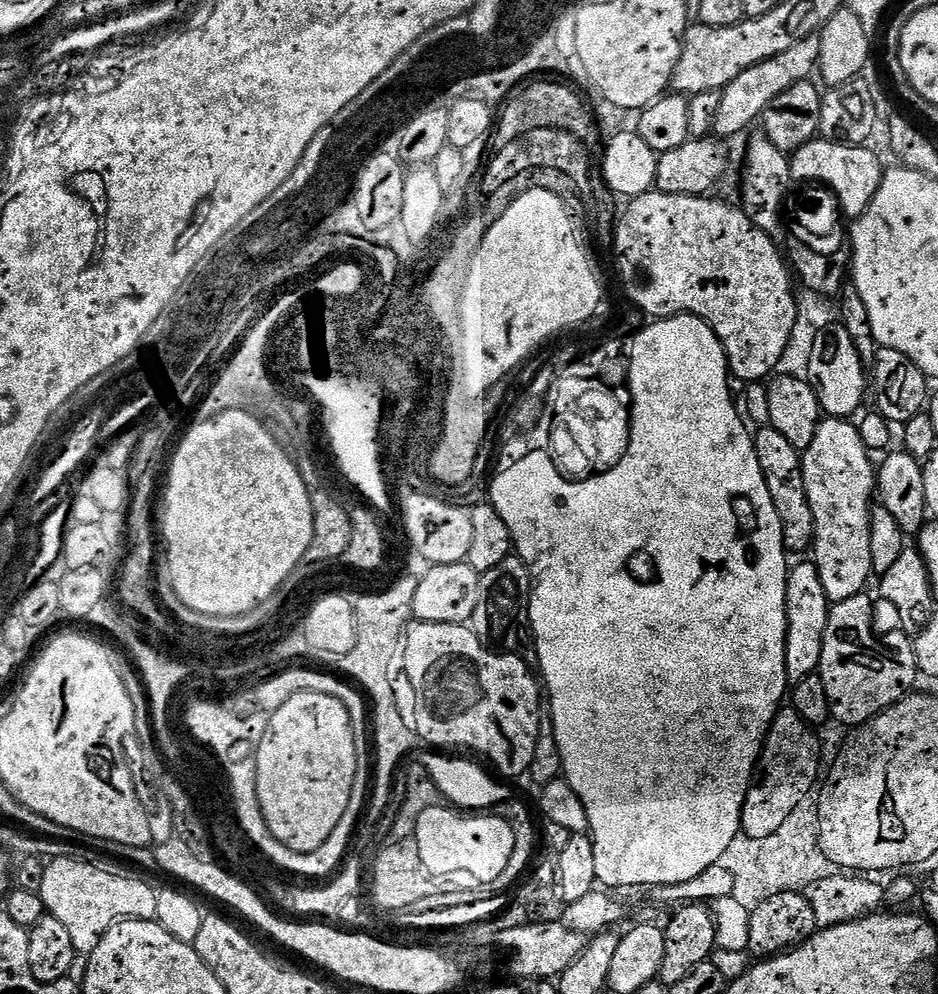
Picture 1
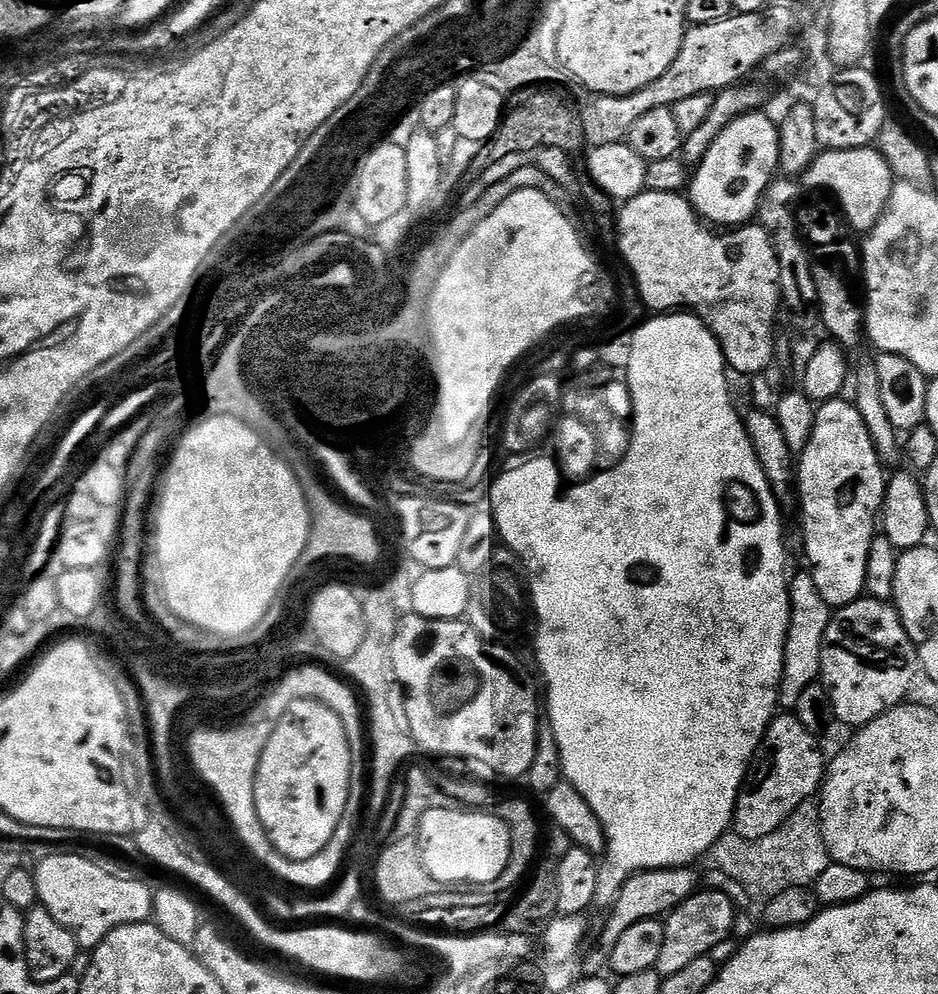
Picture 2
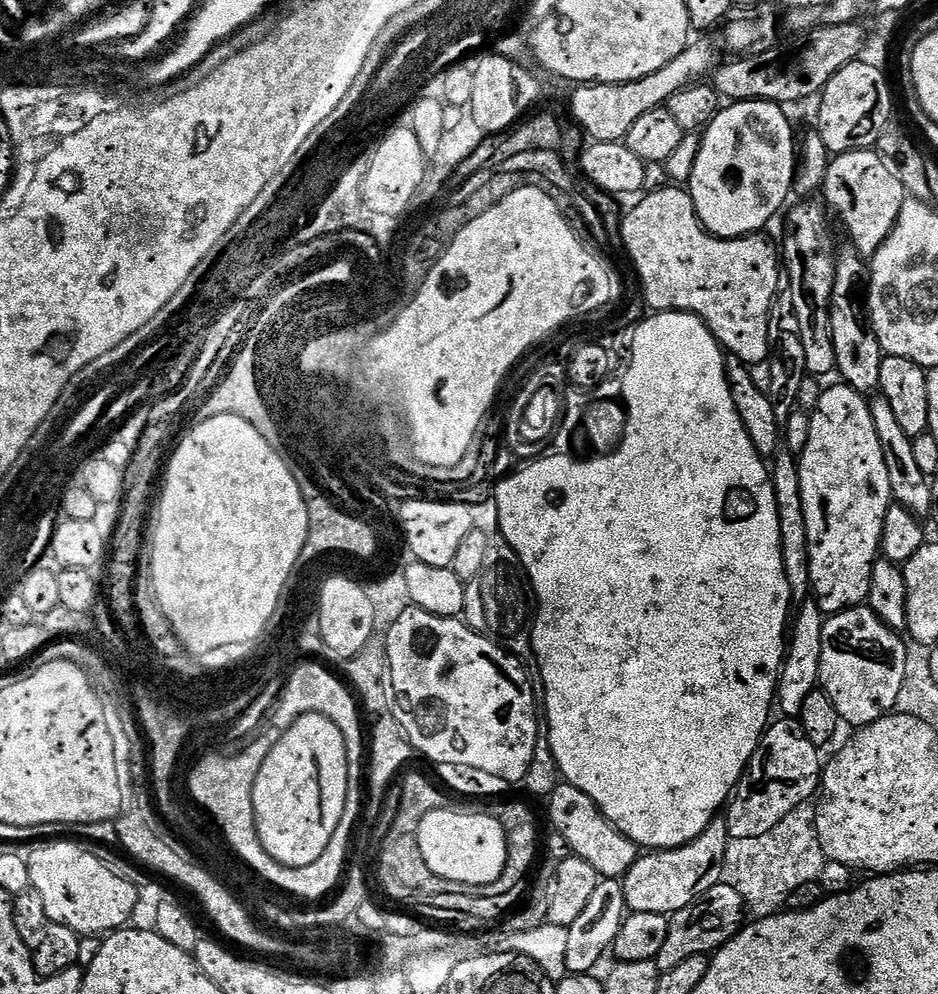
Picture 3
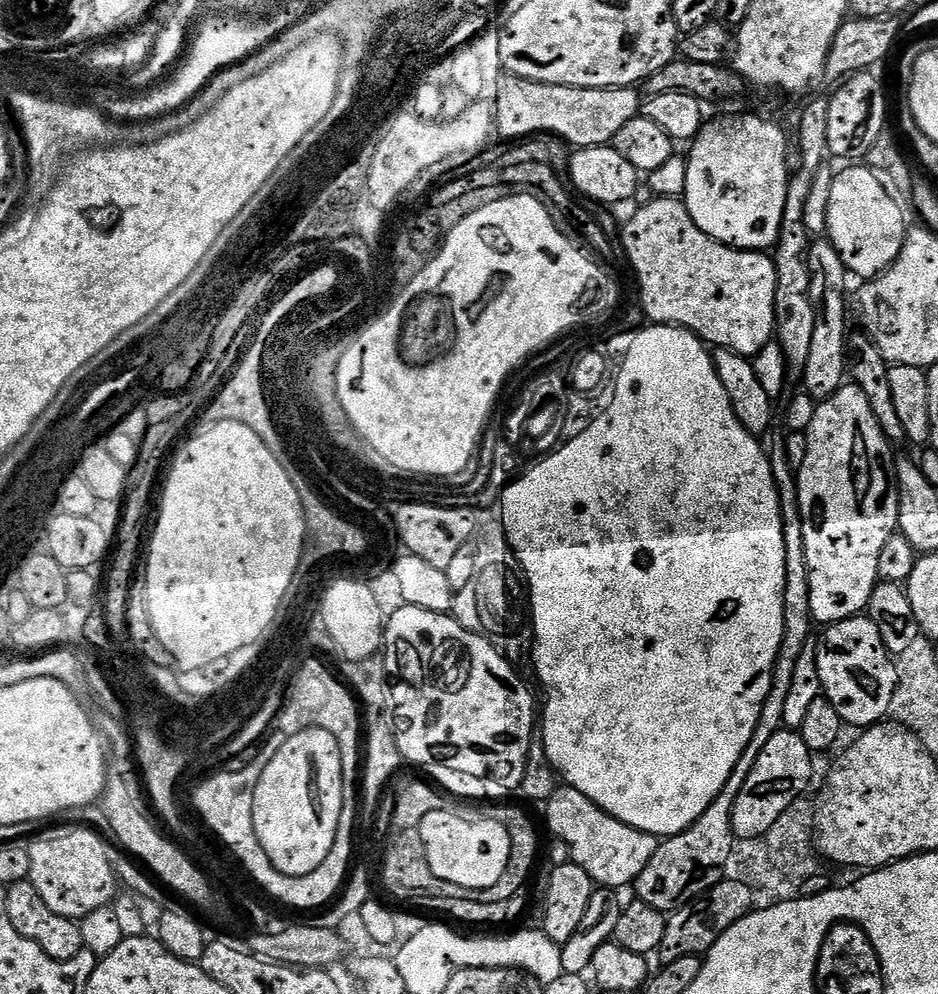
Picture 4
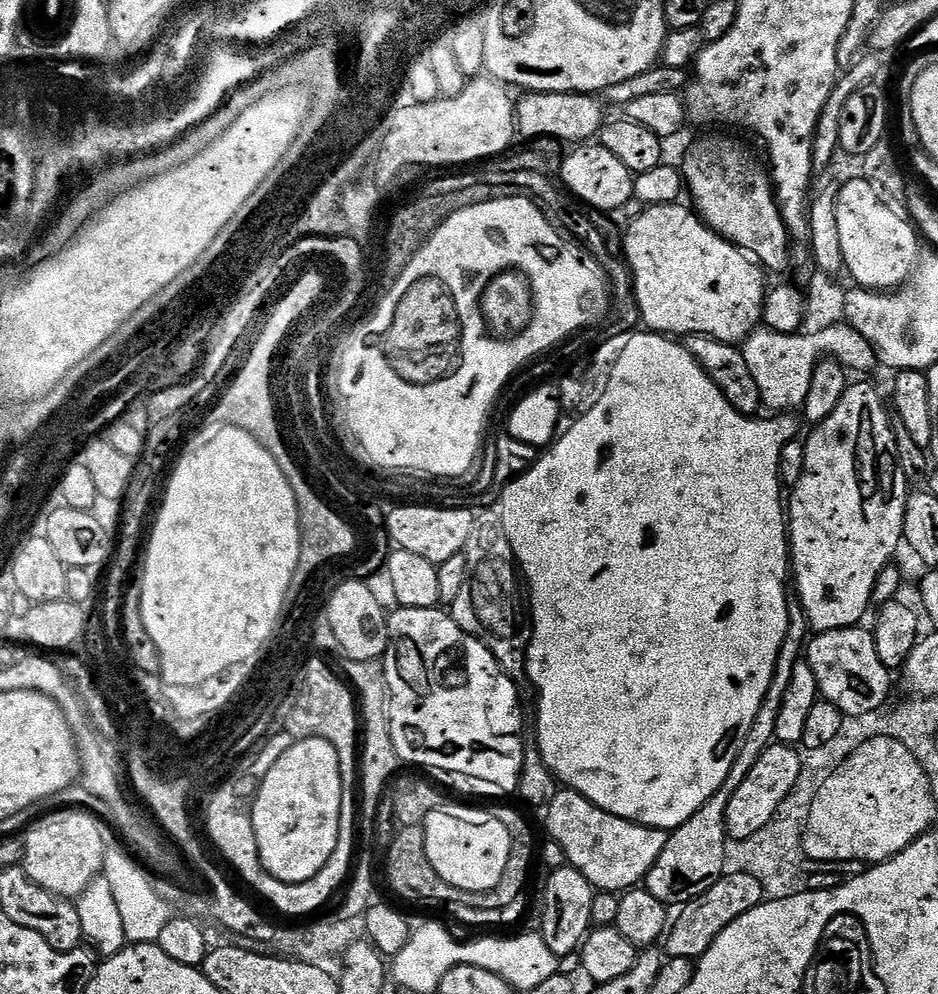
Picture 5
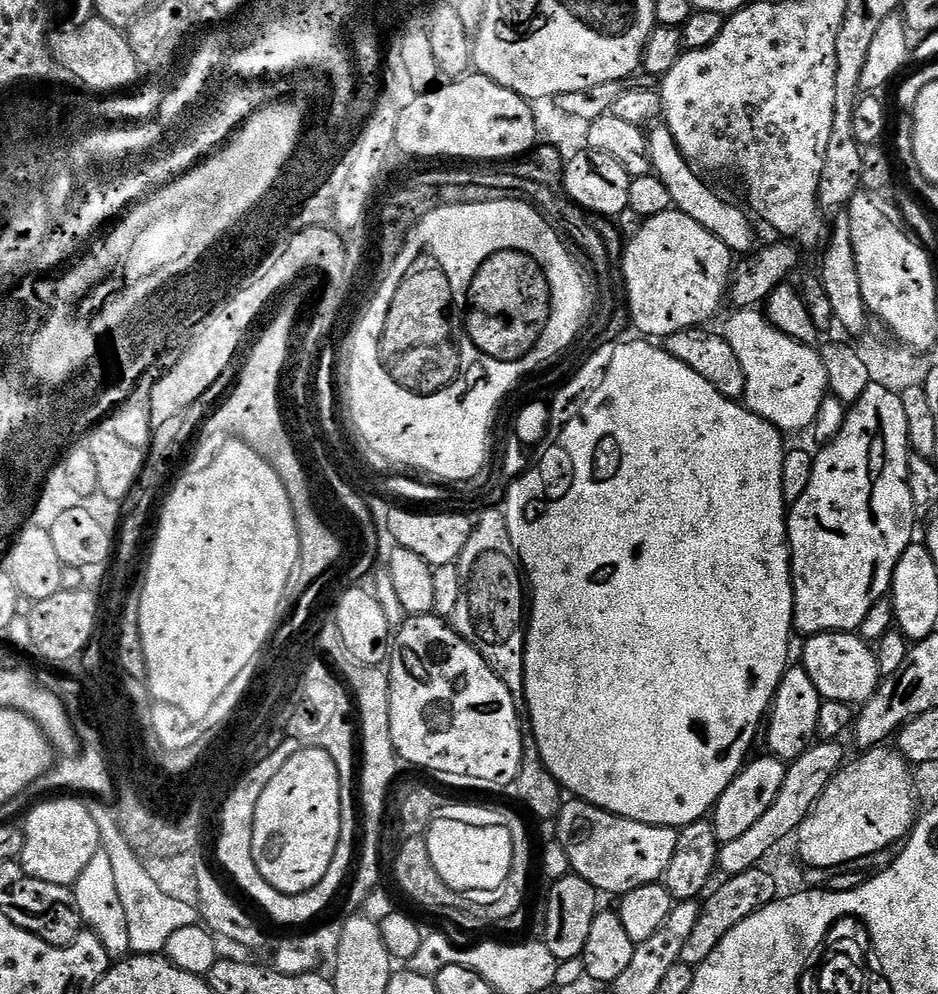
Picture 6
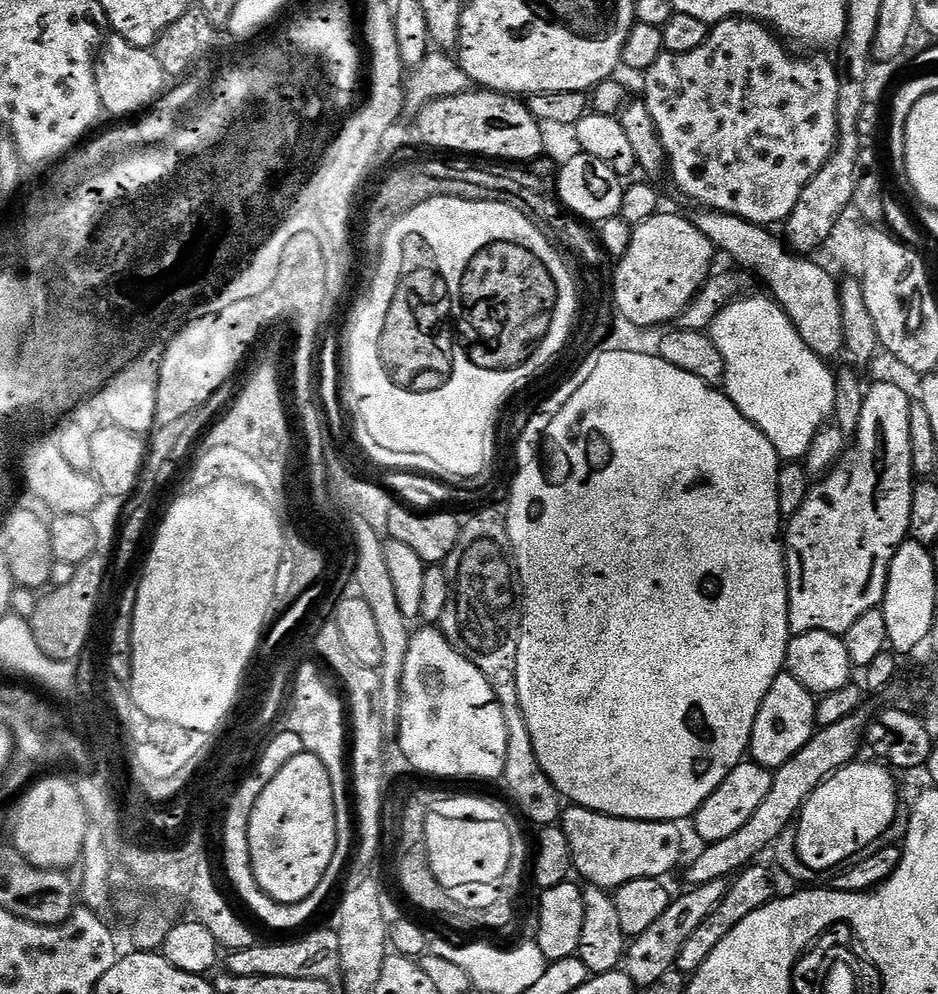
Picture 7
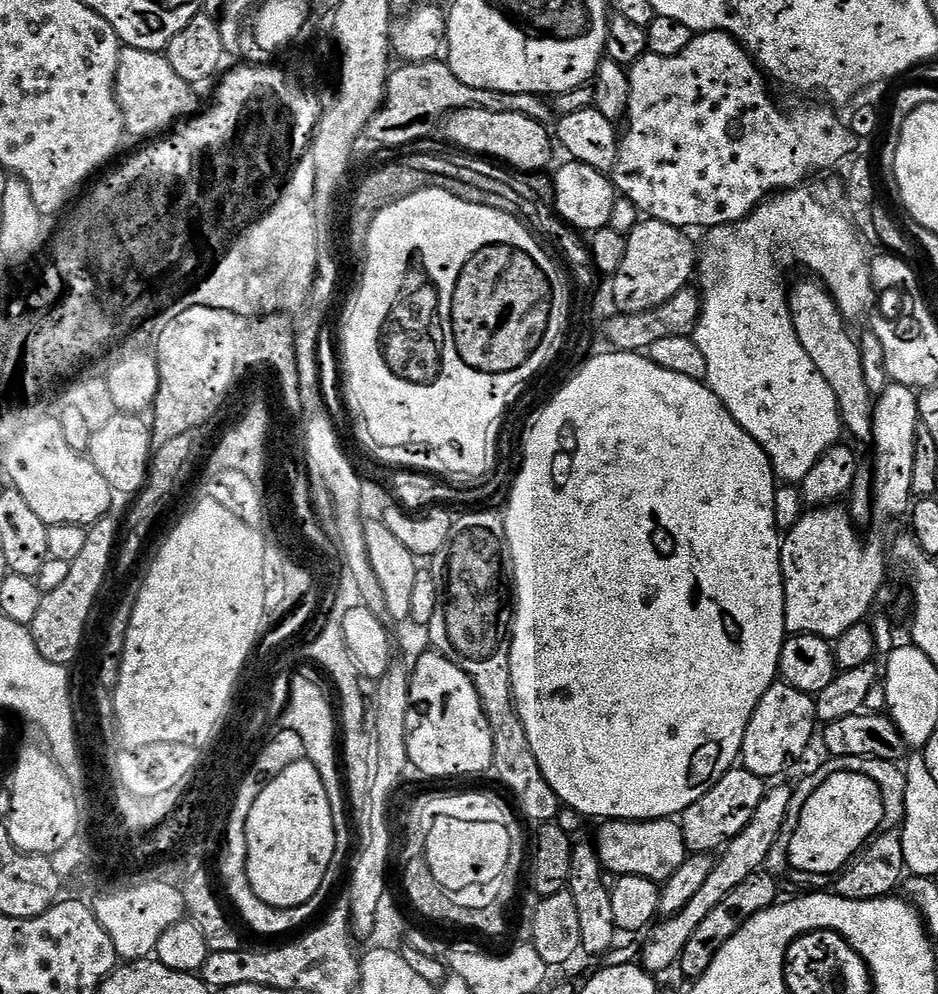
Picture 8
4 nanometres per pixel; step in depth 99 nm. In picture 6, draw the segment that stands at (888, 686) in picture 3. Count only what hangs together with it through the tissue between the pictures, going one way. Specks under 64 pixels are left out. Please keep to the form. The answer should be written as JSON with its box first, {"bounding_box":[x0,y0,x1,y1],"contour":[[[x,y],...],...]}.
{"bounding_box":[802,632,880,706],"contour":[[[817,632],[803,641],[802,667],[810,674],[810,682],[824,700],[846,702],[863,706],[880,687],[880,668],[876,665],[875,651],[859,635],[850,632]]]}

